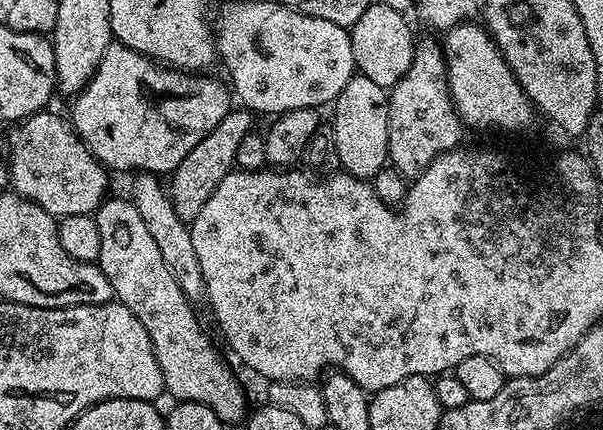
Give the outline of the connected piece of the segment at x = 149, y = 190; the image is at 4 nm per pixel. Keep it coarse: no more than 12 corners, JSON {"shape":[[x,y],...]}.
{"shape":[[139,173],[129,198],[181,293],[206,296],[188,224],[158,174]]}

